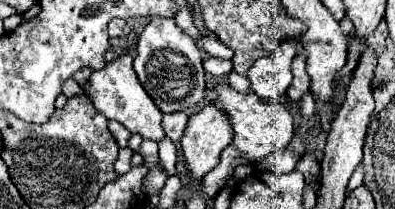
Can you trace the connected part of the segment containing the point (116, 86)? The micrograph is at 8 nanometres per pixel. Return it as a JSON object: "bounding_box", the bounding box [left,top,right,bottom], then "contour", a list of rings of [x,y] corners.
{"bounding_box":[83,55,165,141],"contour":[[[121,55],[115,61],[107,63],[103,69],[93,71],[87,83],[83,85],[83,93],[87,93],[87,97],[93,101],[99,113],[103,113],[107,119],[115,119],[129,133],[137,133],[143,139],[151,139],[151,141],[165,139],[165,131],[161,127],[163,113],[155,107],[147,91],[137,81],[137,75],[133,71],[133,55]]]}

